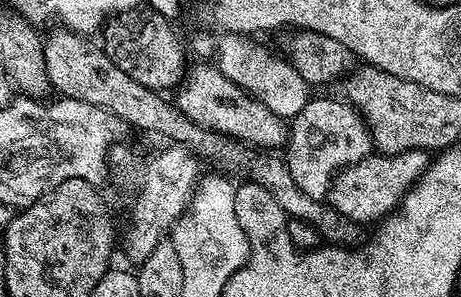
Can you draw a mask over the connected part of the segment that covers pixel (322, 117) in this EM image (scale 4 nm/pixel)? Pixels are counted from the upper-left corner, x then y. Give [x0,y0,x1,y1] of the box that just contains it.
[284,97,372,199]

